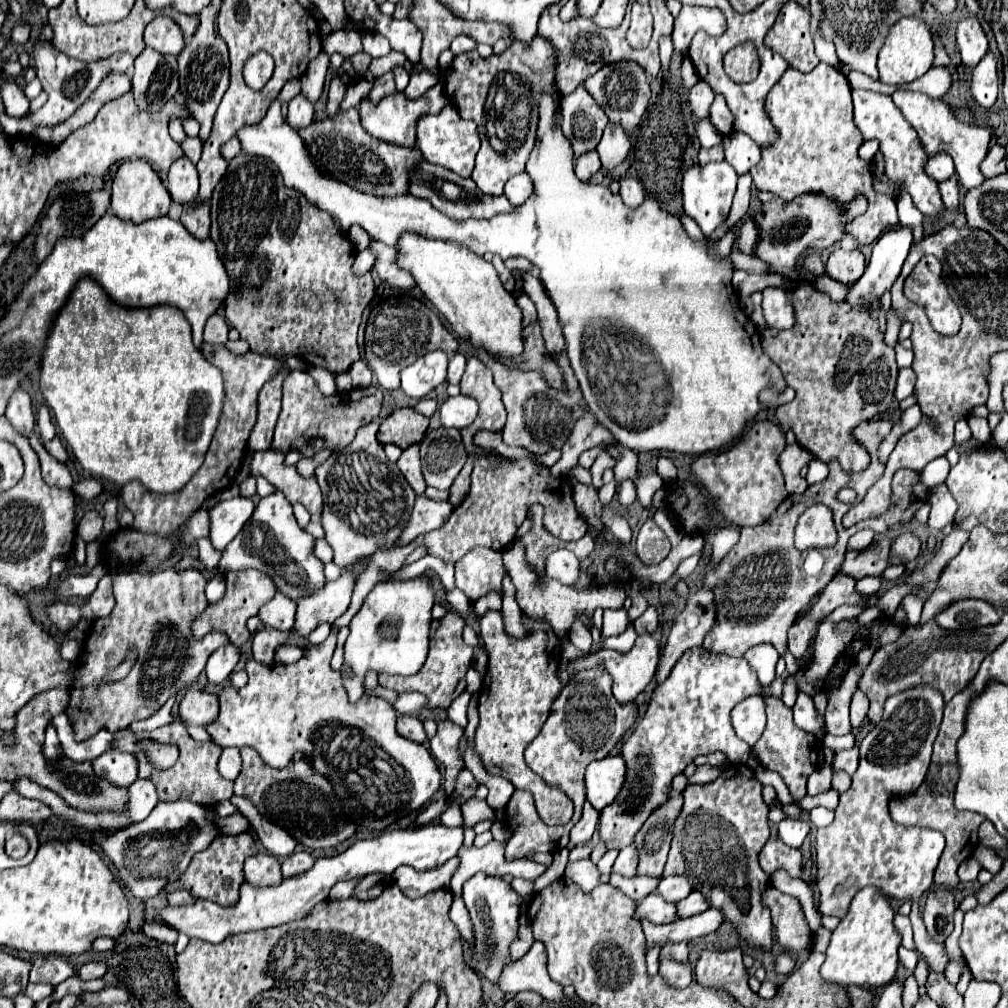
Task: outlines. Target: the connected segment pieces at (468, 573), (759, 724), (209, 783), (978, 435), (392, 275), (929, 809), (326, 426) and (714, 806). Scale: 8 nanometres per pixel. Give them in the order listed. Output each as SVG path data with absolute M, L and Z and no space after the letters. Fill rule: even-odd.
M476 547L456 563L456 587L464 591L470 601L476 601L490 589L502 587L504 573L506 569L498 551Z
M752 695L738 703L732 709L732 727L736 735L746 741L748 745L754 745L766 727L766 703L758 695Z
M174 715L174 721L164 725L164 727L158 727L154 731L142 731L142 733L132 733L130 727L126 729L120 729L114 733L114 739L112 739L112 749L120 749L120 751L128 751L132 755L140 755L138 757L138 777L140 779L152 779L152 783L156 785L156 791L158 791L158 799L160 801L174 801L174 799L192 799L192 801L200 801L202 805L218 805L220 801L224 799L230 799L232 797L232 781L220 777L218 773L218 759L220 759L220 753L222 749L214 743L198 743L194 741L184 723L178 719L178 715ZM138 739L156 739L160 743L176 743L180 747L180 757L178 761L170 767L170 769L156 769L148 763L148 759L138 751L138 745L136 741Z
M971 415L968 417L968 424L972 433L972 437L981 443L986 443L991 439L992 431L989 428L987 418Z
M370 239L368 249L372 251L372 255L376 257L376 263L372 267L372 271L388 285L392 287L400 287L400 289L412 289L416 287L416 281L412 279L412 275L408 275L408 271L398 267L398 251L396 247L388 247L376 239Z
M946 765L946 767L930 767L924 783L916 791L914 797L908 799L896 799L892 801L890 815L896 823L906 825L906 827L932 827L940 831L946 837L946 849L940 857L940 863L934 873L934 887L956 887L958 885L958 875L956 869L958 865L972 855L972 851L978 845L978 827L984 821L980 813L972 811L956 811L952 803L952 795L956 789L956 779L958 779L958 767L956 765Z
M292 371L284 381L284 397L282 397L282 413L276 425L272 447L288 453L292 447L304 449L306 457L314 455L318 449L308 445L312 437L324 437L324 447L332 447L334 451L352 443L358 427L370 423L382 407L382 391L374 385L366 389L352 389L334 395L334 399L322 395L306 371Z
M728 765L726 771L712 783L688 785L684 789L684 805L674 823L674 839L670 855L664 867L664 875L684 875L692 889L698 889L710 903L710 907L720 907L724 919L730 921L740 939L744 939L752 949L772 949L772 921L770 911L762 905L762 891L770 881L770 875L758 865L758 853L770 837L768 827L768 805L762 801L762 785L754 777L748 765Z

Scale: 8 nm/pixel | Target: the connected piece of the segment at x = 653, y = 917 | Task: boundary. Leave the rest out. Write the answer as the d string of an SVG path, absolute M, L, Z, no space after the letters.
M648 893L642 901L636 903L636 921L652 921L656 925L660 923L672 923L676 919L676 907L674 903L664 901L658 893Z

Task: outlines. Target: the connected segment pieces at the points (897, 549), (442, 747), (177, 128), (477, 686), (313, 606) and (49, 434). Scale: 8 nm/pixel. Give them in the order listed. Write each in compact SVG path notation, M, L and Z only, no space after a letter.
M904 533L904 535L896 537L890 547L890 561L888 563L902 565L902 563L916 559L916 555L920 553L920 545L922 545L922 541L912 533Z
M446 719L446 721L438 723L438 733L430 741L432 755L446 767L446 771L444 771L444 789L446 789L448 795L452 793L458 771L464 767L464 761L458 755L458 741L460 741L463 734L462 727L454 725L452 721Z
M172 118L169 122L169 133L176 142L183 142L187 136L182 128L182 122L179 118Z
M470 669L466 674L466 683L466 691L470 691L470 694L475 694L481 689L483 677L479 673L476 673L474 669Z
M344 573L340 579L328 581L326 587L322 591L316 591L312 597L300 599L292 631L298 637L308 637L318 625L326 621L332 623L336 617L340 617L350 605L354 581L354 575Z
M47 406L39 408L37 413L37 429L41 440L45 443L56 436L56 429Z

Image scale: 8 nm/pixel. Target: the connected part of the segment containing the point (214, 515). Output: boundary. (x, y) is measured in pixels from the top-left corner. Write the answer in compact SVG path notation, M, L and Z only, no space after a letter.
M234 497L220 501L208 509L210 515L210 541L212 547L224 551L224 547L240 533L244 523L254 511L254 501L246 497Z

